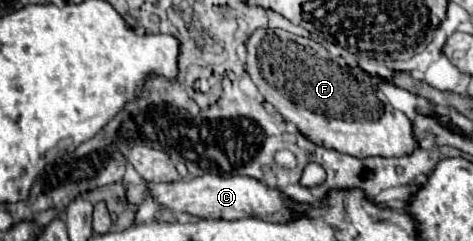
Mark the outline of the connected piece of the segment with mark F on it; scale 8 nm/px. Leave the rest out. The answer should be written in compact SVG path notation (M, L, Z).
M260 28L248 38L246 50L246 72L264 100L310 142L356 158L406 156L414 152L416 138L412 120L404 112L392 108L366 74L362 74L362 88L352 88L356 76L350 74L350 68L338 66L318 42L304 40L284 30Z

